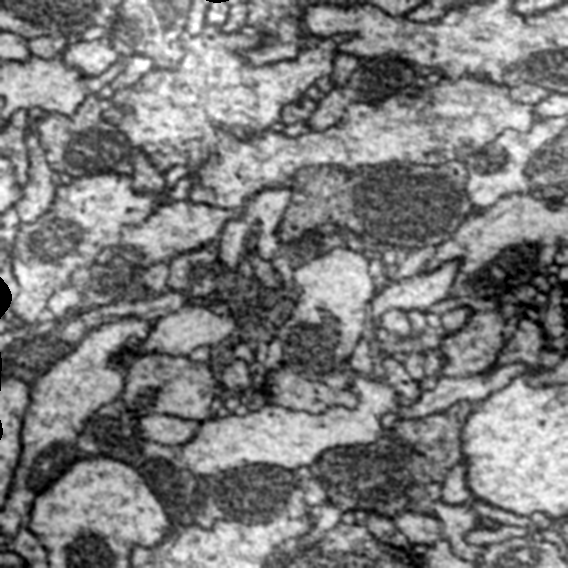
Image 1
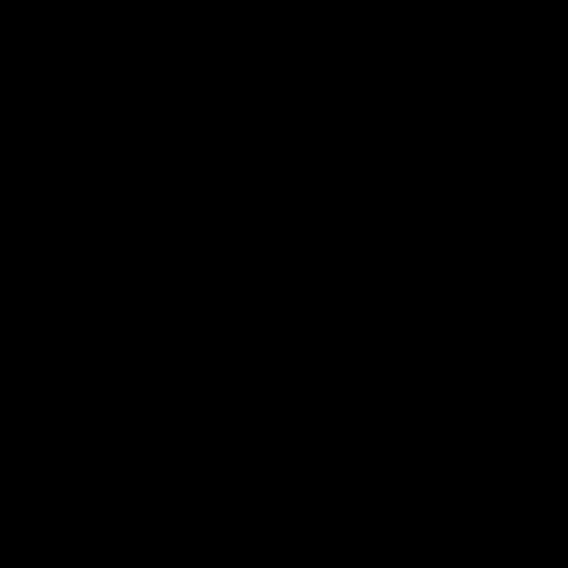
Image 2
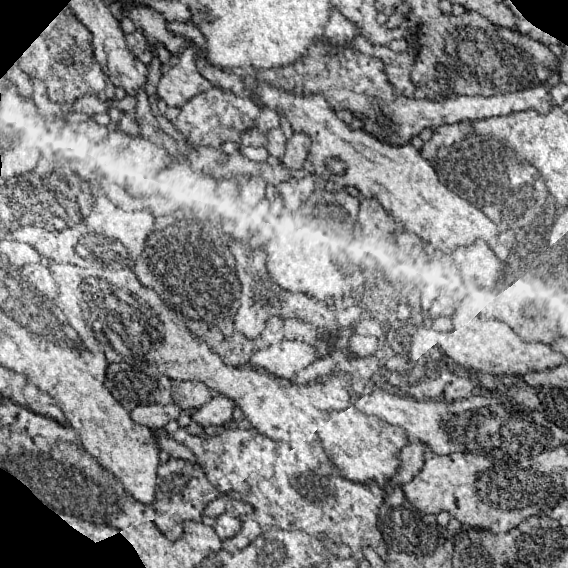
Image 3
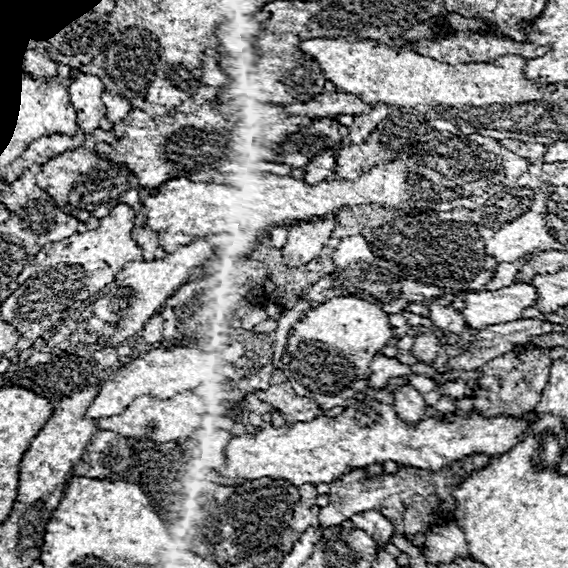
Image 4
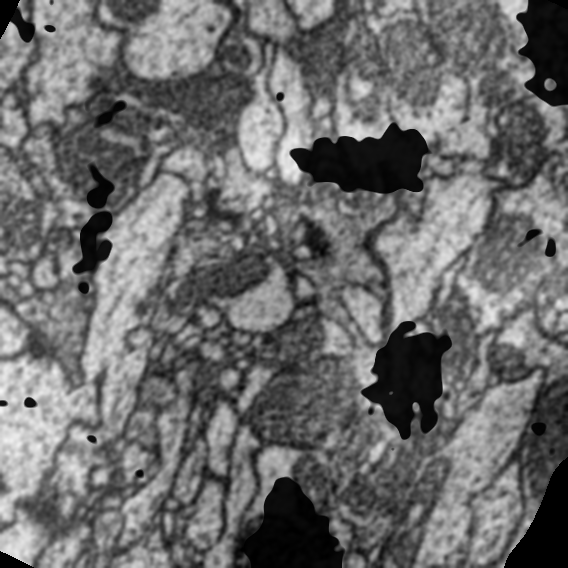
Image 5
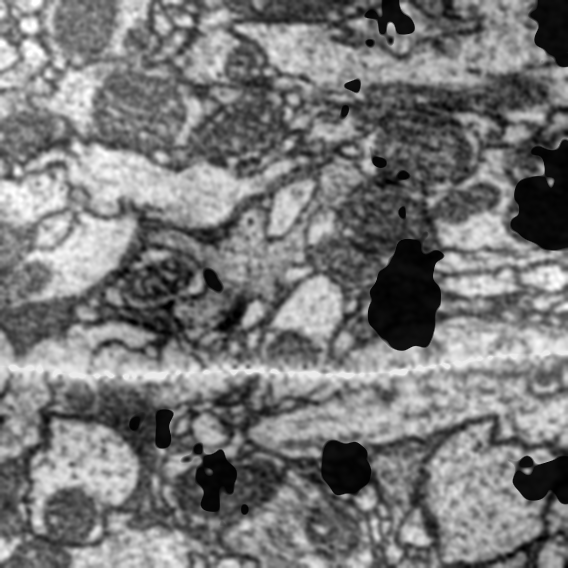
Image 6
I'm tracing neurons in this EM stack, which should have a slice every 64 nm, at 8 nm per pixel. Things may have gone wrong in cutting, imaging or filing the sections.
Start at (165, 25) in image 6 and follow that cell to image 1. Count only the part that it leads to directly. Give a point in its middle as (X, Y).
(196, 14)

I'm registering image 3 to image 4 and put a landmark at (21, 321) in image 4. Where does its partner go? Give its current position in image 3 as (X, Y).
(562, 482)

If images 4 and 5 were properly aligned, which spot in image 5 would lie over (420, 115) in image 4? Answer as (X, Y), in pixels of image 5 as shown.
(438, 454)

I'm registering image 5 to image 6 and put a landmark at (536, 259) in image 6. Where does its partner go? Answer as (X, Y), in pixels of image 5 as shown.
(228, 520)

